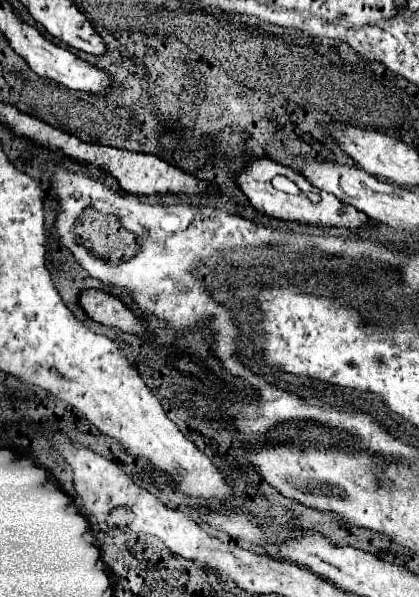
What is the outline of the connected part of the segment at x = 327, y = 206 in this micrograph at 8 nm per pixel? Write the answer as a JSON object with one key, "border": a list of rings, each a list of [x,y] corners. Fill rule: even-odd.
{"border":[[[259,157],[259,159],[249,159],[247,165],[239,171],[239,175],[235,175],[235,183],[237,187],[243,191],[243,195],[251,201],[251,205],[275,219],[285,219],[285,221],[299,221],[299,223],[313,223],[313,225],[335,225],[335,227],[363,227],[369,223],[367,215],[363,215],[361,211],[357,211],[351,205],[341,203],[339,199],[335,199],[331,193],[319,191],[317,187],[311,187],[297,171],[293,171],[291,167],[285,167],[281,163],[275,163],[271,157]],[[275,175],[283,175],[289,181],[293,181],[299,187],[299,195],[289,195],[285,191],[279,191],[273,187],[273,177]]]}

